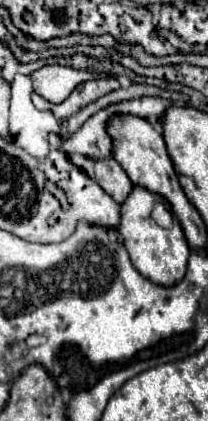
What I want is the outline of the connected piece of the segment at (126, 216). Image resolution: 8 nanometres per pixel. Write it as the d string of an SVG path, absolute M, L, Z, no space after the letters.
M133 186L129 196L125 198L125 202L121 204L119 232L123 236L123 244L129 252L133 266L143 276L147 276L149 280L163 284L163 286L171 286L171 284L177 284L185 276L187 258L189 258L189 244L185 240L185 234L183 234L183 228L177 220L177 216L173 216L173 226L169 230L155 224L155 220L151 218L153 202L163 202L163 204L169 206L169 202L163 196L153 194L147 188L141 188L141 186Z

